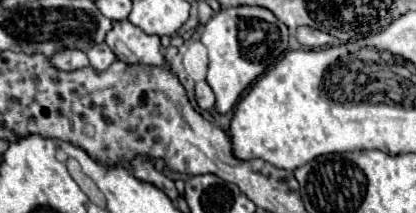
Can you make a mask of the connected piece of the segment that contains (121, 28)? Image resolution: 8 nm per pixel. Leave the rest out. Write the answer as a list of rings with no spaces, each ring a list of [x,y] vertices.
[[[129,20],[113,22],[113,30],[107,34],[105,42],[121,62],[147,66],[165,64],[165,58],[161,54],[161,40],[157,36],[141,32]]]

